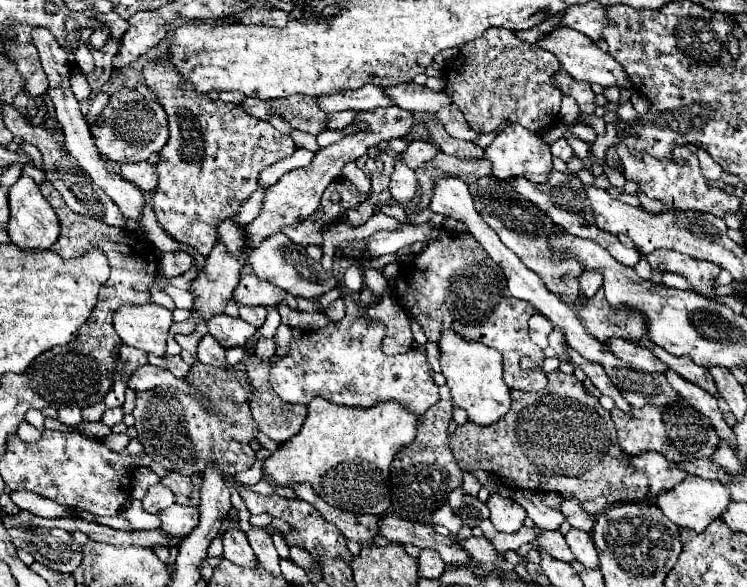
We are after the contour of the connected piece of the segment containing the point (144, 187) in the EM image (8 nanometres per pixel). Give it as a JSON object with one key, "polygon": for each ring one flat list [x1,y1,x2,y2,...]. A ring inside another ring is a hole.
{"polygon":[[133,163,133,165,121,165,121,175,131,181,141,191,153,191,157,187,157,171,151,163]]}

